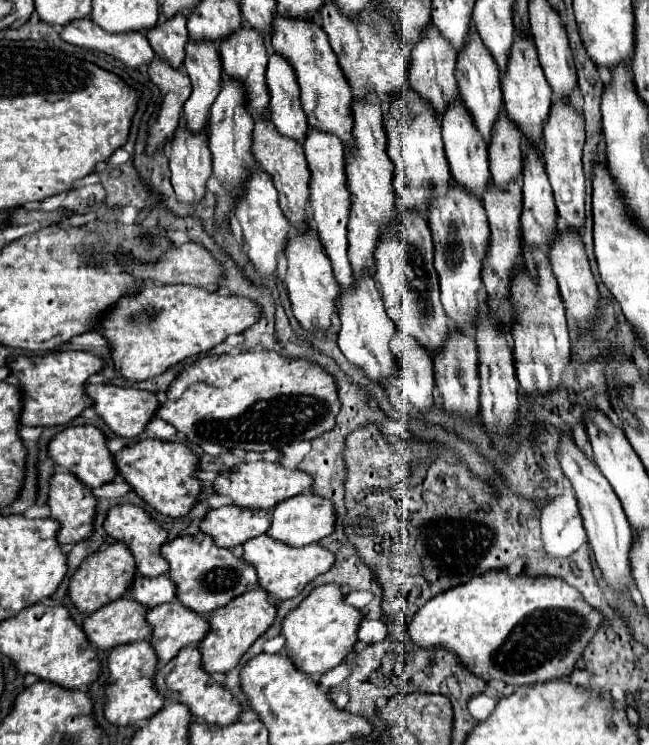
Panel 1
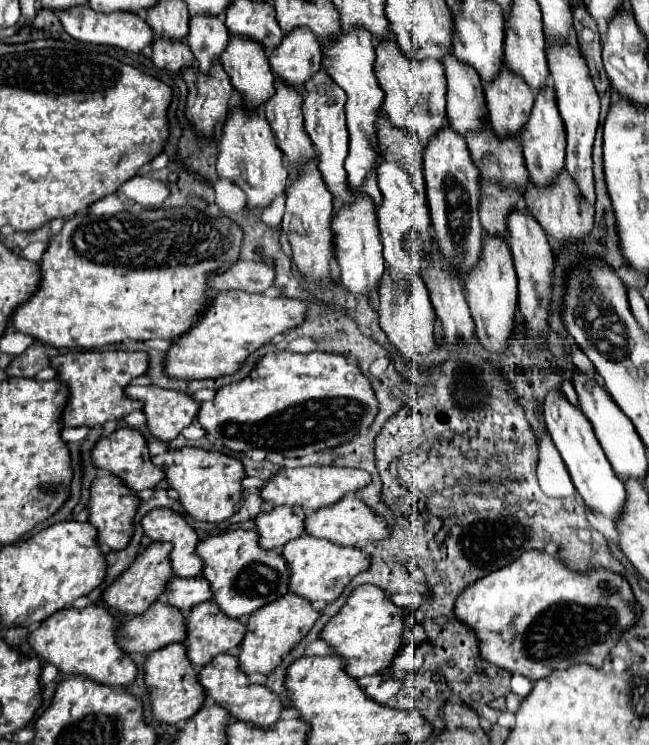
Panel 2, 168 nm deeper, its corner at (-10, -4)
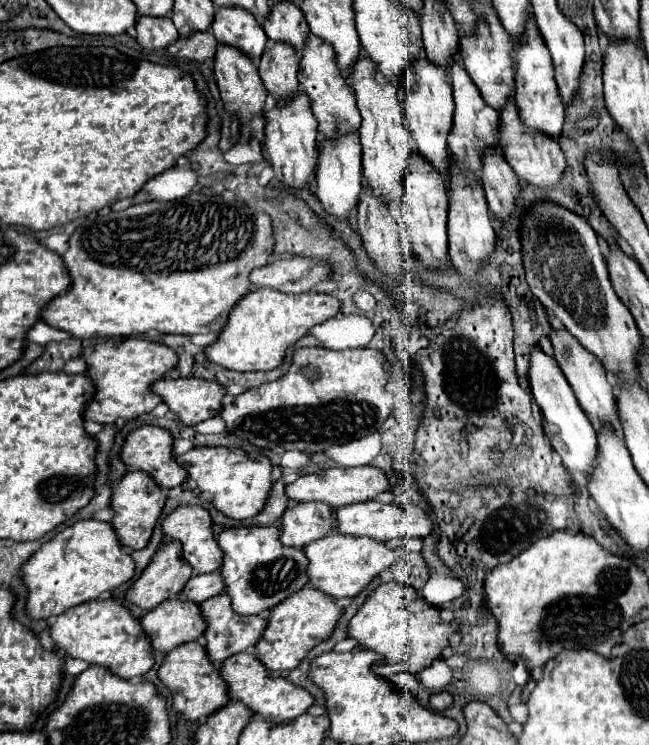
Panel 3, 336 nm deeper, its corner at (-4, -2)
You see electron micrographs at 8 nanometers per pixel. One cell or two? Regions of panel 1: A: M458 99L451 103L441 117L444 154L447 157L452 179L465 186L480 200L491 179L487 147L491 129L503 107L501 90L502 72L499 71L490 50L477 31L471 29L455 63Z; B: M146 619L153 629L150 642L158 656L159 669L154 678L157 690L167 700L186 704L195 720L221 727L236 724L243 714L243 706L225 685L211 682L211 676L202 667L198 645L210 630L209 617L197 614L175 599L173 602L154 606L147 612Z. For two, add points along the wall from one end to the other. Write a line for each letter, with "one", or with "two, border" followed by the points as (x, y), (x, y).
A: two, border (459, 97), (468, 109), (480, 135), (487, 143)
B: two, border (197, 645), (184, 647), (171, 660), (159, 668)

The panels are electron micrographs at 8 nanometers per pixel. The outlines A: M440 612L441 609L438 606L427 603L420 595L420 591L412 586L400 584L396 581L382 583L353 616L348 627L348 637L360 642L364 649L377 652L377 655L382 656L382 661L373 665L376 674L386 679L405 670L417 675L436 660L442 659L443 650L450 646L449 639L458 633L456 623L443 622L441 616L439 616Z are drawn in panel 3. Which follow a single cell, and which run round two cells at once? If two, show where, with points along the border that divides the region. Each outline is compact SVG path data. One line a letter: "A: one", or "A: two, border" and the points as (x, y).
A: one

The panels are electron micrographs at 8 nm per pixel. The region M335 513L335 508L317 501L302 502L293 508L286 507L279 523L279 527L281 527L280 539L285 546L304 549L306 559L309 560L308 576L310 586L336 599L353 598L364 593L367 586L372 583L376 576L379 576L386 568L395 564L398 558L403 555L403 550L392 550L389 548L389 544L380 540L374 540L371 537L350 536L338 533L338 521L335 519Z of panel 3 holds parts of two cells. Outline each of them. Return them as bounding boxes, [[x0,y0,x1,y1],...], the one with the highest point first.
[[279,501,338,549],[304,533,403,599]]

